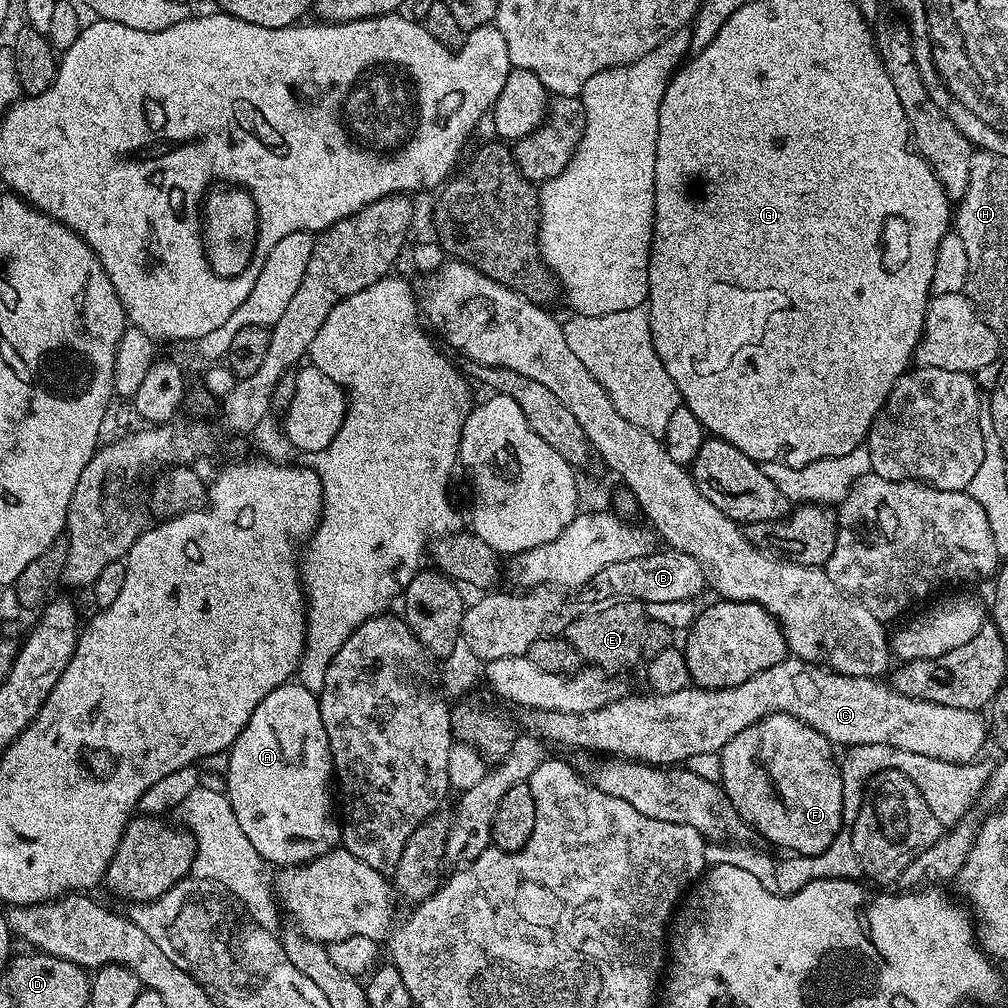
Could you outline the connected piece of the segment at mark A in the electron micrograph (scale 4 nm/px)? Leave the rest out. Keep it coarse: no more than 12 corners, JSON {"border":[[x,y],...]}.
{"border":[[280,684],[227,753],[226,795],[274,866],[332,846],[317,693]]}

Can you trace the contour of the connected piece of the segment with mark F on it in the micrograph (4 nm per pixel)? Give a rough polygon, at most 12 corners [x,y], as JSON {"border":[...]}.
{"border":[[790,713],[720,749],[740,815],[789,853],[836,841],[833,743]]}

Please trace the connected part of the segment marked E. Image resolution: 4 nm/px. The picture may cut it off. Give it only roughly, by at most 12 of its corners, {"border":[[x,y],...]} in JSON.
{"border":[[615,602],[570,622],[581,661],[609,674],[645,655],[646,604]]}

